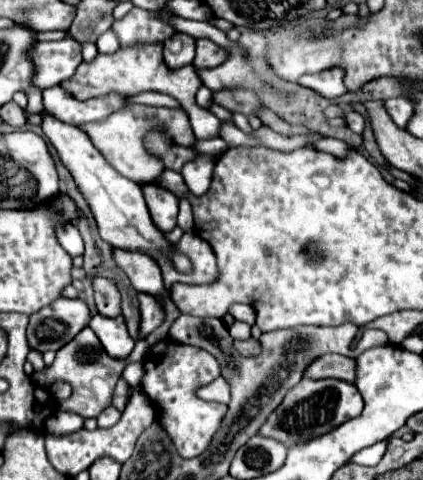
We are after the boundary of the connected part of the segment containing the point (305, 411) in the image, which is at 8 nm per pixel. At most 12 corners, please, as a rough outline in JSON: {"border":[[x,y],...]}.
{"border":[[303,377],[259,435],[291,447],[363,411],[341,379]]}

